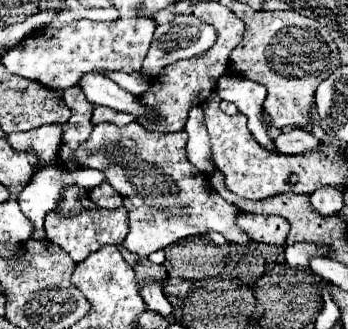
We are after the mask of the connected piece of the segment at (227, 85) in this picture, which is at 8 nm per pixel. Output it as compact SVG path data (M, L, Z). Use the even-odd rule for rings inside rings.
M224 75L216 86L216 92L222 100L234 102L238 110L246 114L248 130L262 148L276 150L274 138L268 136L268 126L264 122L264 110L262 110L262 102L266 98L264 86L248 78Z

